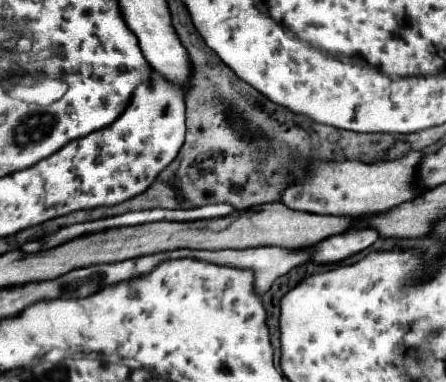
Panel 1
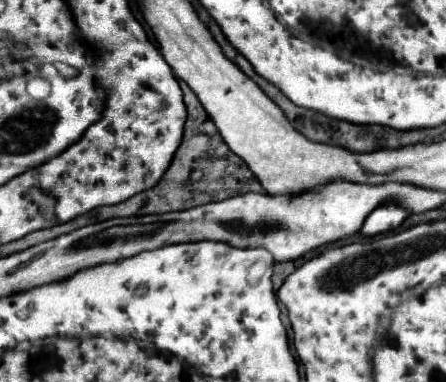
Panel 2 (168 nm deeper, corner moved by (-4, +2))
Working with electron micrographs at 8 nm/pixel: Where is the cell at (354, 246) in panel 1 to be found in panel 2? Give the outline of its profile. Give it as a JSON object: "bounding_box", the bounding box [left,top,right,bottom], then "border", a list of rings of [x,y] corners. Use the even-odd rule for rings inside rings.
{"bounding_box":[361,203,407,237],"border":[[[385,203],[381,207],[377,207],[363,223],[363,229],[361,229],[361,235],[365,237],[375,237],[379,233],[387,233],[387,231],[393,231],[397,229],[403,219],[407,217],[407,211],[397,207],[395,203]]]}

